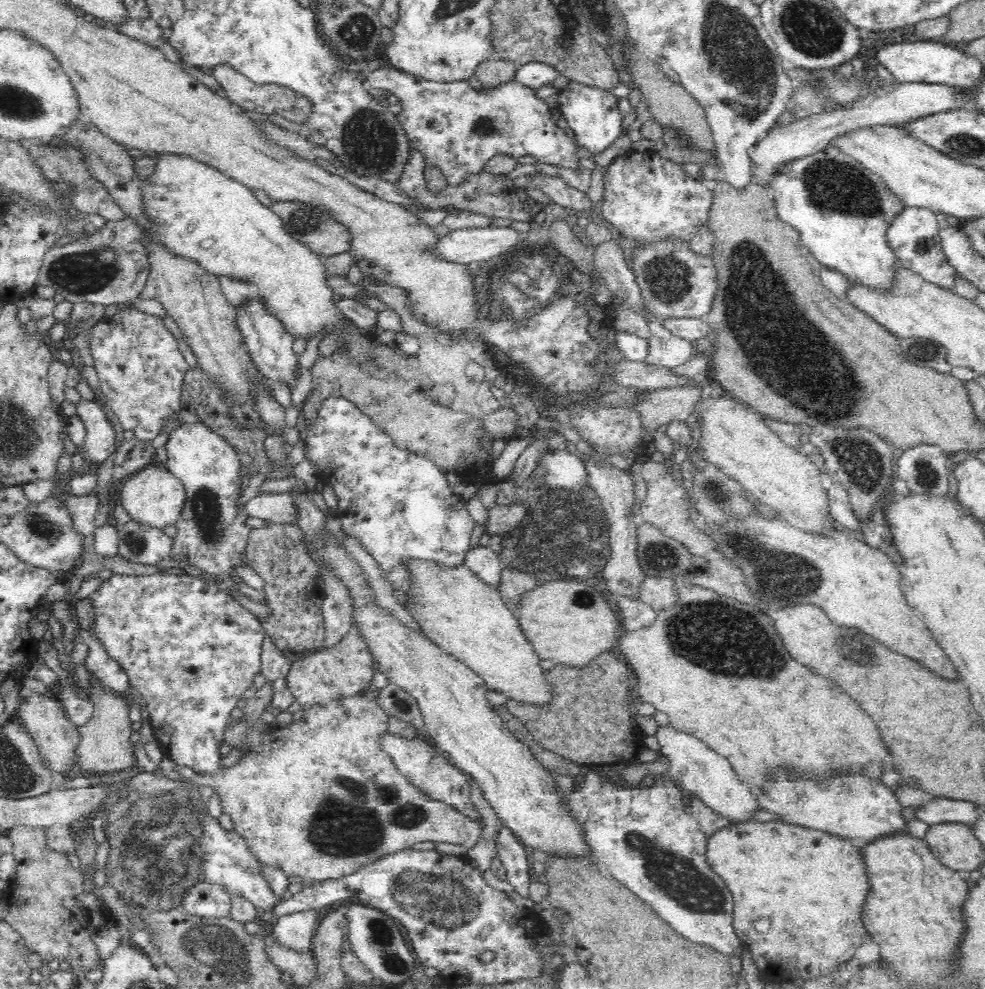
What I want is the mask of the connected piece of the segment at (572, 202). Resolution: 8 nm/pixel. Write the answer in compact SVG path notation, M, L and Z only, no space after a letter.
M536 171L531 175L530 186L542 190L550 196L550 200L560 206L574 208L578 212L586 212L593 207L587 191L572 187L561 176L544 175Z

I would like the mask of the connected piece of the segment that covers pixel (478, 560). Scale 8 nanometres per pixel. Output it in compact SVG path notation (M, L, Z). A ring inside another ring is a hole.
M488 546L470 548L464 564L472 569L488 586L498 589L502 582L504 566L500 556Z

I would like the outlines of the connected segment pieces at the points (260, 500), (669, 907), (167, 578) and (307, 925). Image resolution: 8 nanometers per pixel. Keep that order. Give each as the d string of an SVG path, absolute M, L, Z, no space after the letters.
M261 493L245 504L252 518L274 524L298 524L298 505L290 493Z
M589 769L583 780L570 795L563 794L563 797L573 811L573 816L585 827L592 856L607 875L626 884L634 894L640 894L638 898L648 902L656 910L656 914L660 914L680 936L688 938L688 941L700 942L728 957L740 956L745 948L733 925L734 895L724 879L708 863L709 838L702 832L699 820L692 814L686 814L688 809L685 809L682 788L668 773L655 776L652 786L617 784L616 792L608 790L596 770Z
M156 572L149 575L126 576L113 574L108 580L102 582L98 589L88 596L89 600L96 606L96 635L107 648L110 656L119 660L122 667L126 669L129 676L129 684L133 690L146 701L146 708L149 712L154 736L160 741L165 754L170 759L175 760L180 766L187 766L198 773L215 773L223 766L220 764L221 755L219 747L223 743L223 732L226 725L232 720L231 712L236 708L236 704L243 698L245 690L253 685L253 678L261 672L261 648L264 638L262 624L254 614L250 613L244 606L240 606L232 596L225 592L220 592L215 584L186 574L168 574L166 572Z
M304 909L303 911L283 914L275 919L275 936L293 950L311 952L318 918L324 914L321 909Z

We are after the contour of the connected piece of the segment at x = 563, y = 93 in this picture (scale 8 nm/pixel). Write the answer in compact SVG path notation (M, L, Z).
M570 80L558 94L558 108L564 115L568 127L575 132L574 139L579 146L586 148L590 154L594 154L593 156L600 156L606 148L618 143L625 114L618 109L619 98L613 91Z

